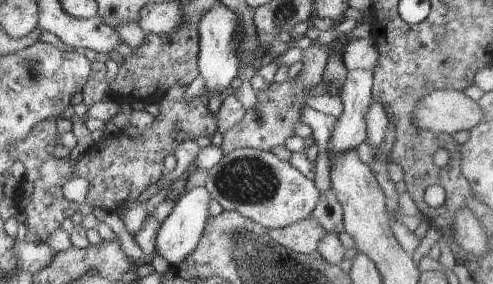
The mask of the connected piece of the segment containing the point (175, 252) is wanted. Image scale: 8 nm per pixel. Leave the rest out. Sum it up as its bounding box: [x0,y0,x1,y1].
[155,187,211,268]

